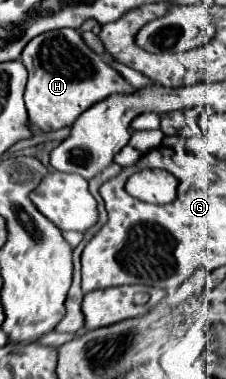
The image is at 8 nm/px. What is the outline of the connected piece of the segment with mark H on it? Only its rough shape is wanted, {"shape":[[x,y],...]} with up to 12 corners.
{"shape":[[74,29],[34,37],[28,121],[70,127],[112,93],[136,91]]}

